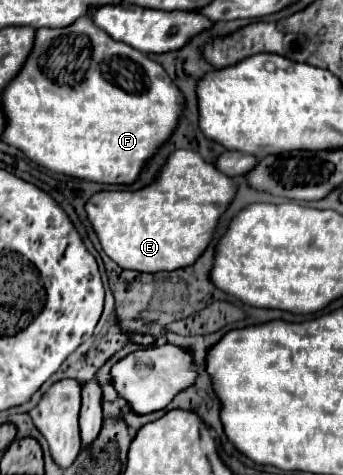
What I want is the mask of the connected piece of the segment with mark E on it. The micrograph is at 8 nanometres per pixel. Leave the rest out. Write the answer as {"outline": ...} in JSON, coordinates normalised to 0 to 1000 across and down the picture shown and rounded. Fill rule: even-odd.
{"outline":[[[513,314],[484,331],[437,389],[391,402],[286,402],[251,423],[245,440],[303,533],[338,558],[455,575],[560,558],[583,541],[682,406],[688,385],[641,368],[618,343],[601,343],[566,318]]]}

